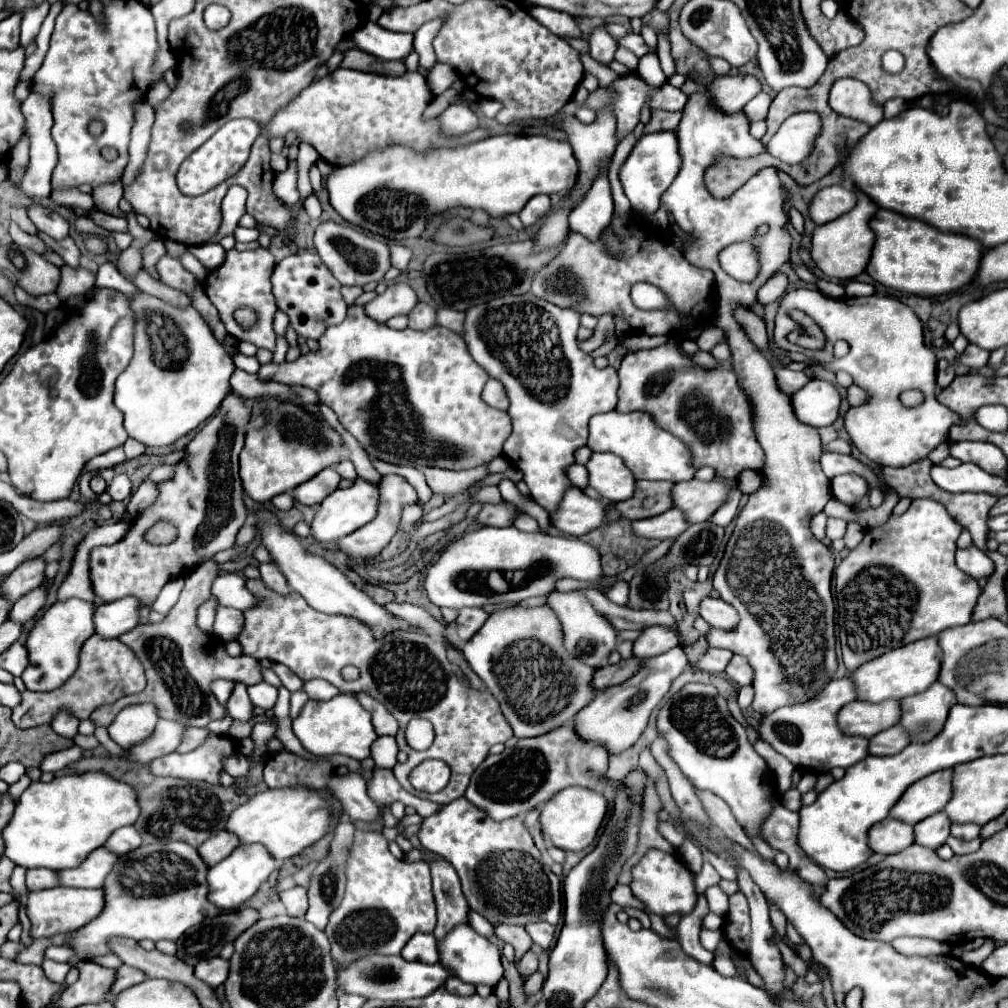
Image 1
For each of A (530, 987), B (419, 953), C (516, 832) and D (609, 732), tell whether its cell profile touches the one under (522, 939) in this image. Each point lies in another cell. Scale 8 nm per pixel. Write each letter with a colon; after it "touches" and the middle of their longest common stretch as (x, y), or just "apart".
A: apart
B: apart
C: touches (509, 924)
D: apart

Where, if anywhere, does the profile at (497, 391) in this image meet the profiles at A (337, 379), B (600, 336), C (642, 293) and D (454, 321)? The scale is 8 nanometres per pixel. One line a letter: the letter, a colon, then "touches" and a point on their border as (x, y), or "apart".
A: touches (487, 402)
B: apart
C: apart
D: apart

